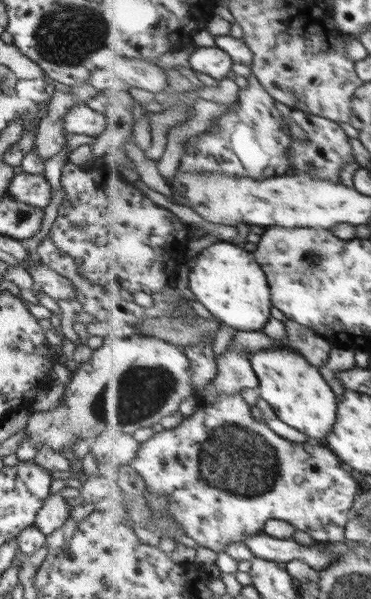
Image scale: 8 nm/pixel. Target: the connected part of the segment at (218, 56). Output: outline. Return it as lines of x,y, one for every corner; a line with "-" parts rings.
219,46
200,47
191,56
192,67
195,70
206,73
218,81
234,76
235,62
233,56

